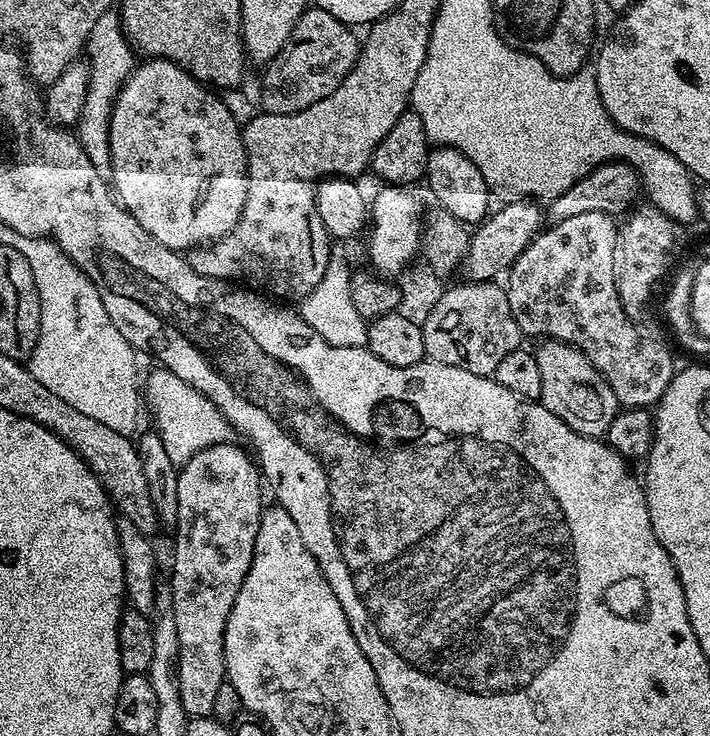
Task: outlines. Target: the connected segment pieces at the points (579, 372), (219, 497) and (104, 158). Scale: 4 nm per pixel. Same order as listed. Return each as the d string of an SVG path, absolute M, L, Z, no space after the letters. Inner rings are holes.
M544 340L537 344L540 345L534 348L534 355L542 377L539 403L544 404L550 414L558 414L570 430L583 436L603 437L618 411L616 395L614 390L610 390L606 378L592 365L590 358L586 358L586 354L560 340Z
M235 442L215 444L194 454L194 458L190 458L190 462L179 469L178 518L174 525L176 557L172 560L170 583L174 626L178 626L178 690L182 694L182 706L186 706L189 717L192 718L213 715L217 711L216 699L219 698L220 691L226 688L226 622L234 606L234 598L238 598L238 590L242 590L242 582L250 570L260 516L266 507L266 488L262 483L262 473L255 459L245 452Z
M109 10L94 22L94 30L90 30L86 45L86 59L88 62L88 89L86 102L80 111L78 121L78 139L80 145L86 150L90 162L104 170L109 167L110 155L108 153L108 127L112 122L112 106L120 89L137 67L138 56L120 24L120 13ZM80 127L80 128L79 128Z

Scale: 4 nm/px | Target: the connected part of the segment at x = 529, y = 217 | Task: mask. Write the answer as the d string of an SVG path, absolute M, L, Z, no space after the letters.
M525 198L505 204L508 204L505 208L497 207L487 219L475 225L474 231L469 235L468 249L462 265L465 281L492 282L503 277L513 262L520 257L522 250L526 250L526 246L530 246L533 238L542 231L546 216L539 203Z

